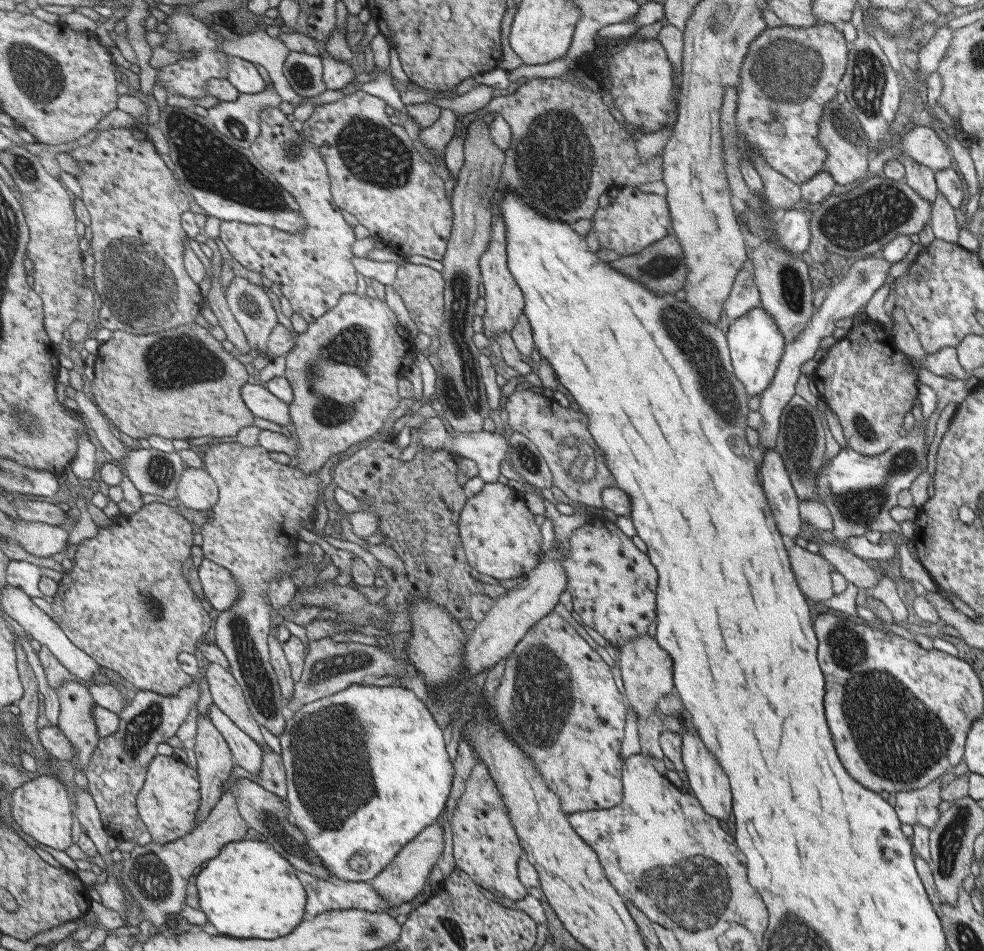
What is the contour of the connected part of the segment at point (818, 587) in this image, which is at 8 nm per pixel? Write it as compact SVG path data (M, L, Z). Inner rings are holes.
M790 542L788 556L795 580L811 602L823 602L833 595L829 576L831 566L820 555L811 554Z

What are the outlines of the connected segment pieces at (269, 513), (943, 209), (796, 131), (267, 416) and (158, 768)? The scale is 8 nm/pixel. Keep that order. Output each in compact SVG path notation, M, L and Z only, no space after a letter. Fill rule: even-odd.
M237 441L213 444L205 450L204 464L220 490L219 502L209 512L208 520L201 531L204 557L227 568L242 589L242 596L232 608L221 611L217 617L217 624L214 625L216 644L227 655L229 667L245 692L245 699L255 720L277 737L287 726L286 710L289 708L289 701L282 696L279 678L271 662L269 637L275 633L277 613L270 603L268 591L272 580L278 580L282 574L291 576L294 573L294 569L290 570L285 564L287 557L294 556L293 552L289 552L289 547L294 548L299 540L297 528L302 525L301 521L314 521L315 504L319 497L323 498L323 489L319 493L320 480L316 476L317 471L301 472L296 466L277 463L271 458L271 451L261 445L249 447Z
M937 191L937 195L931 204L929 226L931 226L935 239L949 241L950 243L957 242L959 227L955 222L953 208L945 201L939 191Z
M819 22L811 27L790 27L785 24L781 27L766 26L750 44L749 55L740 68L735 128L741 157L748 158L746 155L749 151L757 152L773 170L797 185L813 178L817 172L825 172L825 150L818 144L819 122L826 110L830 110L829 101L837 101L837 92L842 92L848 54L849 48L840 25Z
M247 383L242 396L255 416L283 426L293 422L290 404L275 396L266 386Z
M157 754L149 762L145 785L137 794L137 813L151 832L153 843L167 844L189 835L198 826L201 799L201 780L197 770L176 756Z

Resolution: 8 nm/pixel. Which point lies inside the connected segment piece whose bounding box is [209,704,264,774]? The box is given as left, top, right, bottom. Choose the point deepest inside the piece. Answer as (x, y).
(248, 754)

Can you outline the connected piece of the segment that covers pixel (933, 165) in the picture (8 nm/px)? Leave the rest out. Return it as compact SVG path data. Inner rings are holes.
M915 124L898 142L901 144L899 150L902 153L929 167L933 172L954 166L949 149L932 128Z

